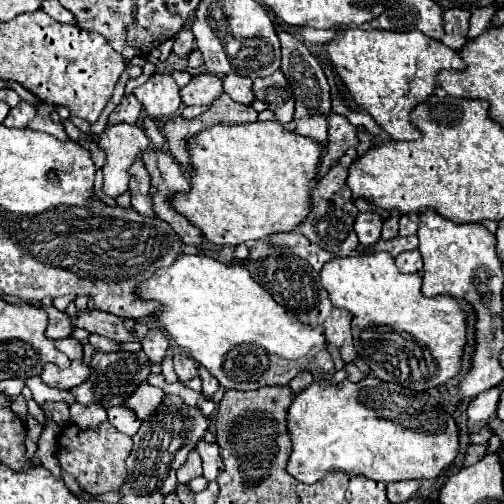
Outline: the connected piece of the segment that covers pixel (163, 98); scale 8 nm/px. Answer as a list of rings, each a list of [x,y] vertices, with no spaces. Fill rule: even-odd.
[[[154,73],[142,87],[134,89],[134,95],[144,105],[150,117],[160,119],[160,117],[176,115],[176,111],[180,109],[182,101],[180,101],[178,91],[180,89],[172,75]]]

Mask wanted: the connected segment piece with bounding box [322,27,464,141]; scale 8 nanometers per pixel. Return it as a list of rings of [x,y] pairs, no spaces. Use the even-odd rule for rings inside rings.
[[[340,29],[340,33],[322,45],[330,65],[348,89],[356,107],[364,109],[374,121],[392,137],[412,141],[420,137],[412,127],[408,113],[416,101],[424,101],[436,87],[436,73],[440,69],[464,69],[460,55],[442,41],[424,37],[418,31],[384,31],[384,29]]]

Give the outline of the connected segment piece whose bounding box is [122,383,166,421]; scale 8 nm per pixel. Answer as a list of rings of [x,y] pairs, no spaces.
[[[140,383],[138,389],[122,403],[122,407],[134,411],[140,421],[146,421],[156,409],[162,405],[166,393],[160,387],[154,387],[150,383]]]

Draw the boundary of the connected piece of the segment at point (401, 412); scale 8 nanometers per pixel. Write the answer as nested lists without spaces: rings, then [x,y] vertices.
[[[364,377],[362,381],[358,383],[352,383],[348,379],[344,379],[342,383],[338,385],[322,385],[322,383],[310,383],[306,389],[302,389],[300,393],[294,395],[294,401],[288,409],[288,417],[286,417],[286,423],[288,423],[288,435],[290,435],[290,441],[292,441],[292,453],[290,453],[290,459],[288,459],[288,467],[286,471],[300,483],[316,483],[320,481],[326,473],[330,471],[342,471],[346,475],[364,475],[368,479],[374,479],[374,481],[402,481],[402,479],[432,479],[436,477],[444,467],[448,467],[456,453],[458,453],[458,429],[456,429],[456,423],[454,419],[442,409],[442,405],[432,397],[432,395],[426,395],[426,393],[412,393],[410,389],[404,389],[402,385],[392,385],[392,383],[386,383],[386,381],[380,381],[376,377]]]

